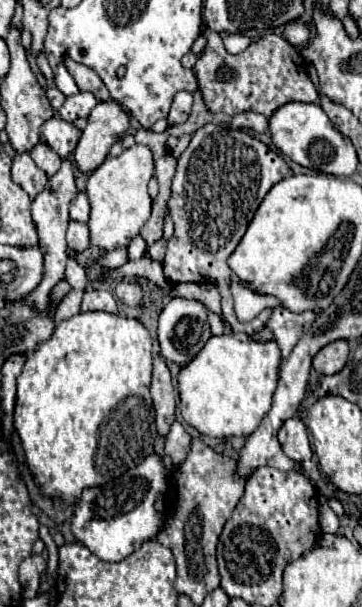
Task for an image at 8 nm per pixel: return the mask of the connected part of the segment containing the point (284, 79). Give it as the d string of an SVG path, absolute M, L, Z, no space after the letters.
M202 29L202 35L208 43L192 71L198 79L198 87L210 113L226 113L234 117L244 111L256 111L272 117L274 111L286 103L318 101L318 89L308 77L306 61L302 61L300 53L286 39L278 35L266 35L260 41L250 43L242 53L232 55L224 49L218 33Z

